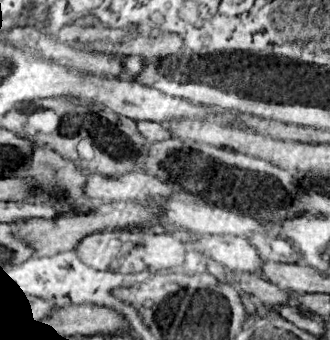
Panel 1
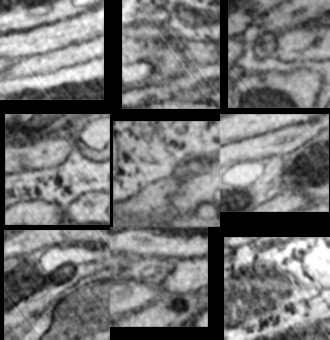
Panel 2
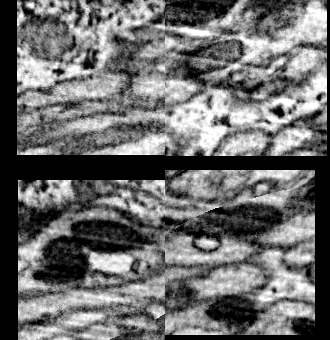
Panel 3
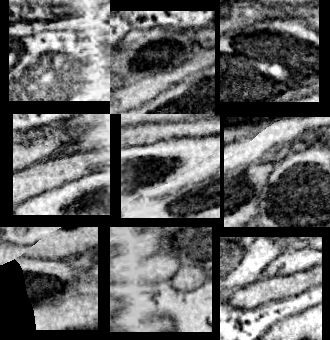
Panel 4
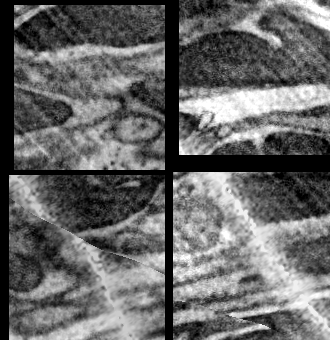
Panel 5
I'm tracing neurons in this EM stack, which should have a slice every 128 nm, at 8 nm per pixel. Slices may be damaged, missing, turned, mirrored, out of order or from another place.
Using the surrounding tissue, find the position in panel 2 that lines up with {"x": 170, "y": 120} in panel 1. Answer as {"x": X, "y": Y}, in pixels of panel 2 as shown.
{"x": 281, "y": 129}

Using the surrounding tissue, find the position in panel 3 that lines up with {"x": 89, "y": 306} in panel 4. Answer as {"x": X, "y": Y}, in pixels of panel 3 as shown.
{"x": 215, "y": 280}

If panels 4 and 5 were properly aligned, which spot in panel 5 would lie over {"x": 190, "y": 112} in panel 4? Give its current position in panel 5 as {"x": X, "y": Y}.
{"x": 183, "y": 60}

